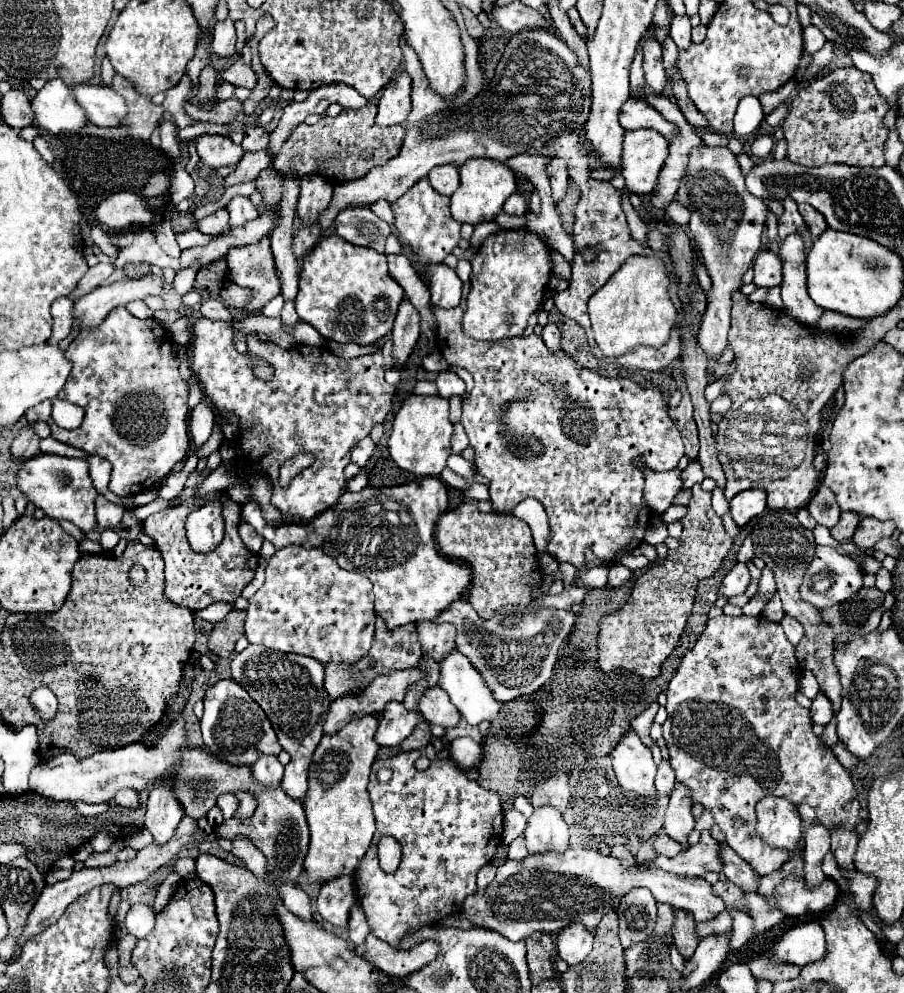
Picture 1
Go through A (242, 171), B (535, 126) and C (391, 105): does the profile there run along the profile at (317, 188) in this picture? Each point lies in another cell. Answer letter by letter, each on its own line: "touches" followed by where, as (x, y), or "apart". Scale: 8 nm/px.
A: apart
B: touches (327, 205)
C: apart

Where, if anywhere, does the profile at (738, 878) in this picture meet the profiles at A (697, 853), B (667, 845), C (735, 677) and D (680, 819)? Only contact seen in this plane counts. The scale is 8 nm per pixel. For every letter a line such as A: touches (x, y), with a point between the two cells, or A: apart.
A: touches (720, 857)
B: apart
C: touches (743, 859)
D: apart

